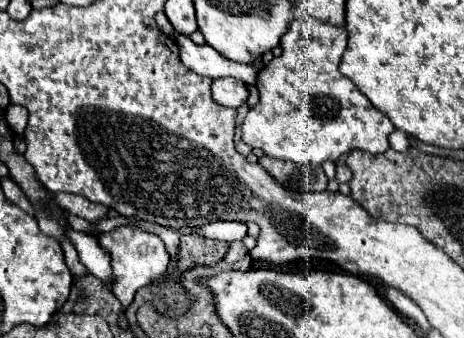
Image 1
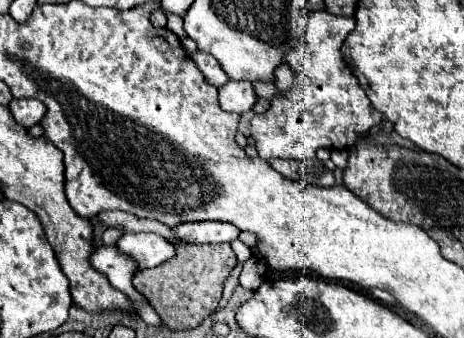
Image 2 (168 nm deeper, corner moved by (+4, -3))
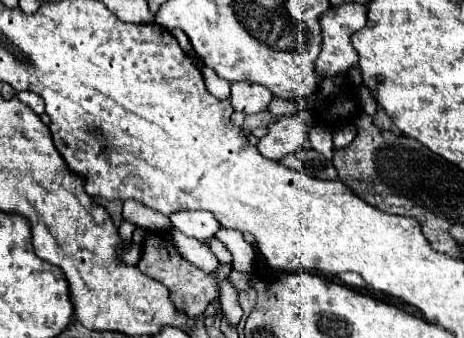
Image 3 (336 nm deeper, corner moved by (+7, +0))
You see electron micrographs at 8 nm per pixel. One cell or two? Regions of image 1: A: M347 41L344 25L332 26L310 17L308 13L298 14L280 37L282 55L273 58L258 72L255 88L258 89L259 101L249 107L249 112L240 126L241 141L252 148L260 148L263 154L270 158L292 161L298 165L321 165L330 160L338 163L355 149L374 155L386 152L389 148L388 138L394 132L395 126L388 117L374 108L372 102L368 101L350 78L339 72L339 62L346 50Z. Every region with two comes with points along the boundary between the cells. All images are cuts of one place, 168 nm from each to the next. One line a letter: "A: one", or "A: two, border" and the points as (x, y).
A: one

